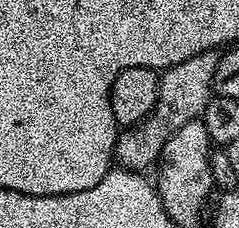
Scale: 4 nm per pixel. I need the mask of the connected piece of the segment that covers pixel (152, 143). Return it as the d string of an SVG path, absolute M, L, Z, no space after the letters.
M208 49L199 55L191 55L191 59L183 59L183 63L173 65L160 74L155 108L140 123L122 128L117 134L113 156L120 168L145 171L148 165L149 168L156 166L167 139L171 139L183 123L200 118L210 97L214 96L213 76L217 70L218 56L218 50Z

